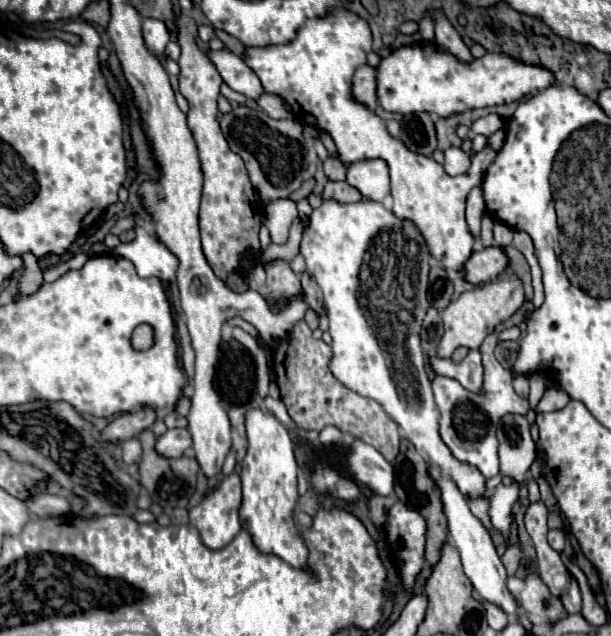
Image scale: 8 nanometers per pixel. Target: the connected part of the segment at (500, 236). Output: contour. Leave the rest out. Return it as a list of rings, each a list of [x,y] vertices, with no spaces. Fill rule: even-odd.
[[[495,221],[495,225],[499,225],[499,229],[493,229],[493,233],[495,233],[495,245],[511,245],[513,243],[513,229],[507,227],[501,221]]]

